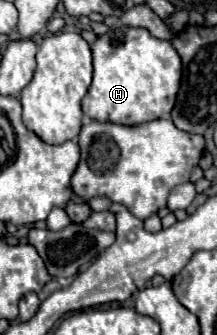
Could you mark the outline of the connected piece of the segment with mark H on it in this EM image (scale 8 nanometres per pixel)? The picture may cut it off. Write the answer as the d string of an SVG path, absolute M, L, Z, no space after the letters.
M122 25L98 35L92 47L94 77L82 99L82 111L96 121L140 125L166 117L174 103L182 77L182 61L170 41L156 39L148 29Z

